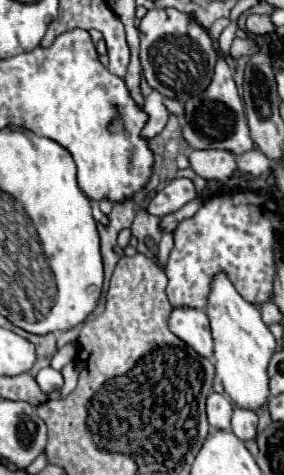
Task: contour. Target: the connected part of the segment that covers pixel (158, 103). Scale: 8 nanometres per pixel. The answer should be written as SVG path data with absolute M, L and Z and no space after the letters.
M152 91L146 97L144 111L148 113L148 121L146 121L146 127L142 129L142 139L150 141L150 139L154 139L156 135L162 133L162 129L164 129L164 125L168 121L168 109L164 107L162 95L158 91Z

